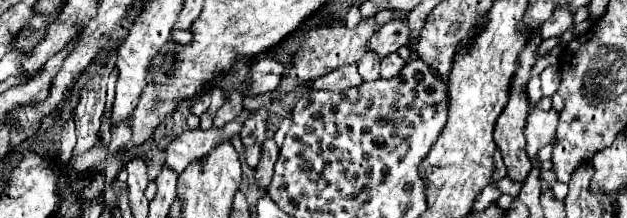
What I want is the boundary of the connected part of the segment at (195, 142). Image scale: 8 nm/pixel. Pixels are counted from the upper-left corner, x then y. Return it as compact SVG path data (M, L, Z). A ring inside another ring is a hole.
M243 110L233 122L225 124L223 128L209 128L209 130L187 130L177 136L167 146L165 164L171 166L175 172L183 172L191 162L205 158L213 148L237 136L243 128L243 122L249 118L249 112Z

